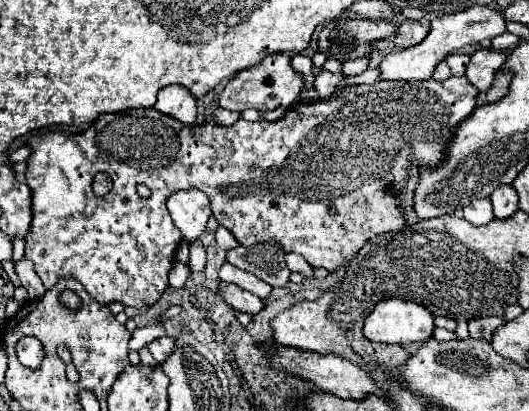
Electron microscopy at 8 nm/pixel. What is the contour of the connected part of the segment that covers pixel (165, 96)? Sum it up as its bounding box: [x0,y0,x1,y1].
[154,84,196,124]

